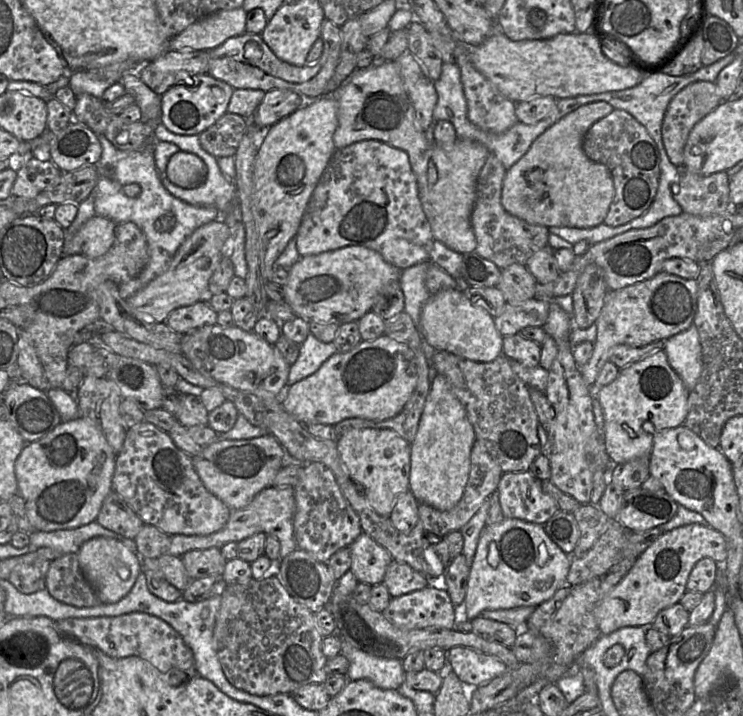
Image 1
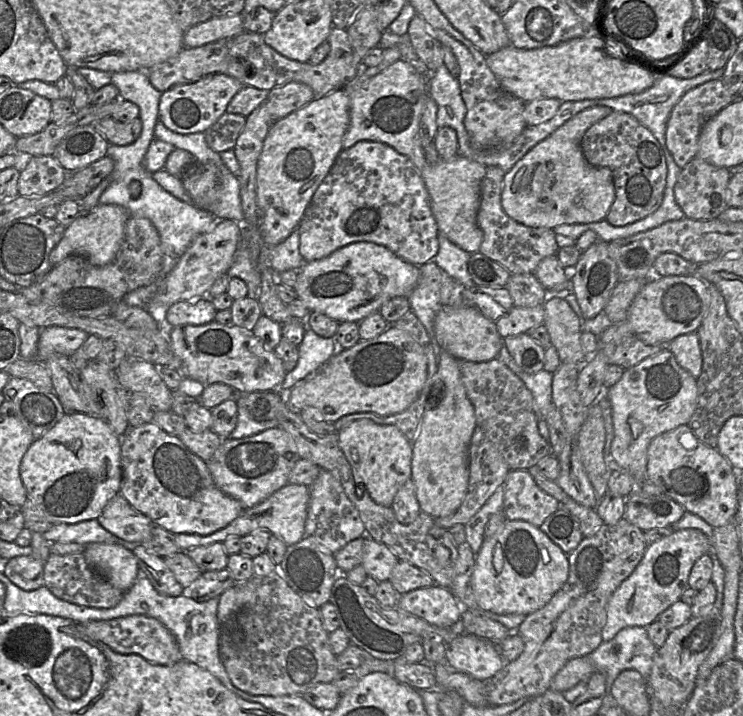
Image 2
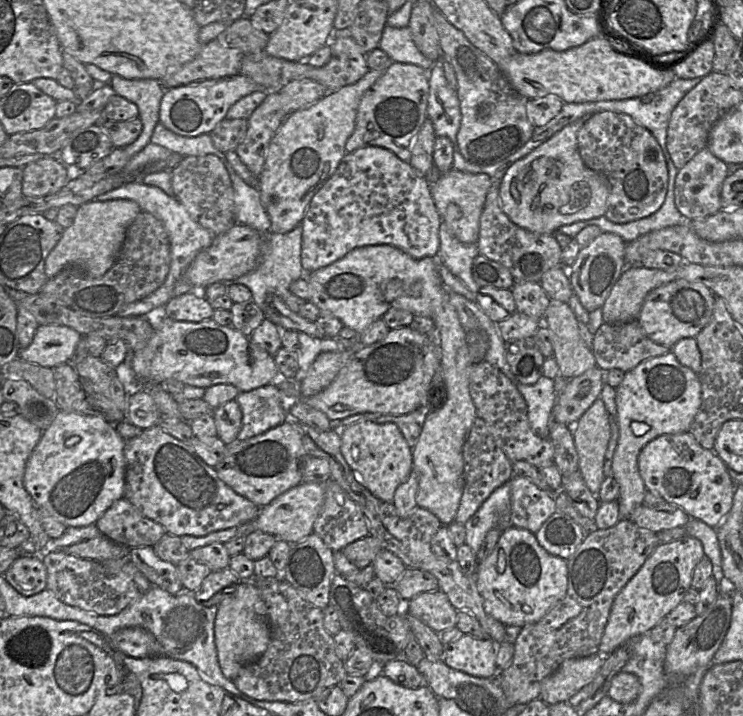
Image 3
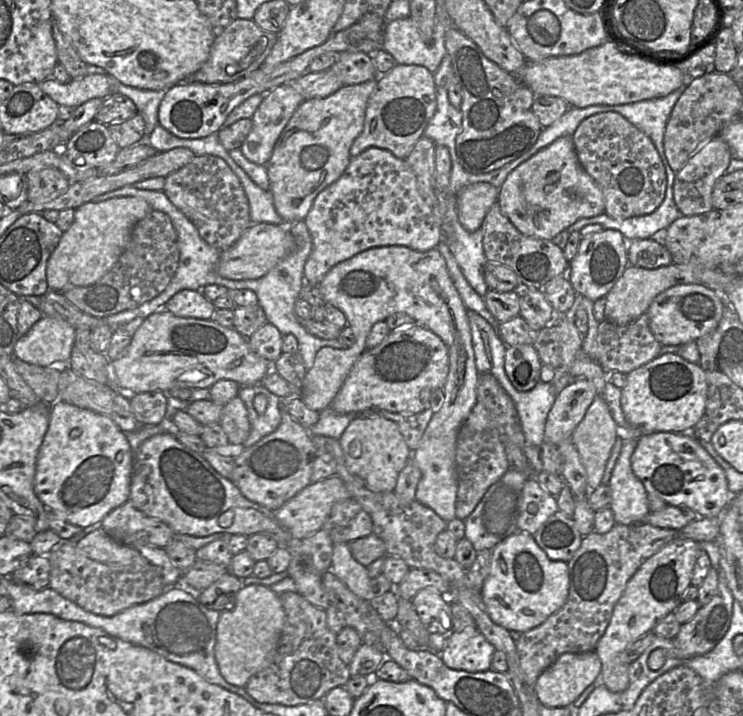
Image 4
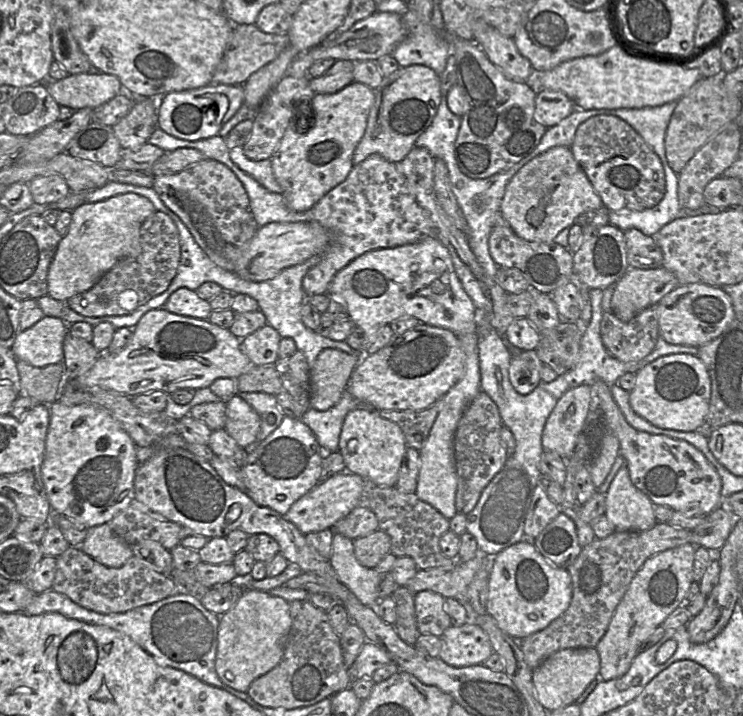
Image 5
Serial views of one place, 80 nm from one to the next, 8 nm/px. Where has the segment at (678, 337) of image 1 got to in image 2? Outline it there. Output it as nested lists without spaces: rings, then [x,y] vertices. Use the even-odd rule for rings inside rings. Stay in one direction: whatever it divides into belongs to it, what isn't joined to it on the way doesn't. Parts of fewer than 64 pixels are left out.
[[[696,331],[677,336],[668,344],[668,349],[683,369],[694,378],[699,377],[702,370],[702,353]]]

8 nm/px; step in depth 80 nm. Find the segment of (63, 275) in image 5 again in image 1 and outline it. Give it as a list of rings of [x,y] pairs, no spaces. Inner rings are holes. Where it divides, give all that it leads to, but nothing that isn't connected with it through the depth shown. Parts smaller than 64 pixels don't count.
[[[94,215],[85,222],[74,235],[68,235],[66,230],[66,238],[63,245],[63,256],[81,254],[95,259],[104,255],[114,243],[116,227],[117,224],[114,221],[102,216]]]

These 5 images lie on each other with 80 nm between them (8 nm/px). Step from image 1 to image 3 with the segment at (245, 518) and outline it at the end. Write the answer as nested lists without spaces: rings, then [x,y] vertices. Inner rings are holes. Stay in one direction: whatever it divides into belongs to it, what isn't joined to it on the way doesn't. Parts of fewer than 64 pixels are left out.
[[[302,482],[277,496],[268,505],[260,507],[258,516],[245,524],[212,532],[203,537],[184,535],[180,538],[183,545],[189,551],[214,542],[226,543],[233,538],[246,537],[248,534],[256,531],[272,534],[277,538],[277,540],[283,540],[289,544],[297,544],[307,538],[310,534],[314,533],[314,523],[323,507],[324,499],[325,483]]]

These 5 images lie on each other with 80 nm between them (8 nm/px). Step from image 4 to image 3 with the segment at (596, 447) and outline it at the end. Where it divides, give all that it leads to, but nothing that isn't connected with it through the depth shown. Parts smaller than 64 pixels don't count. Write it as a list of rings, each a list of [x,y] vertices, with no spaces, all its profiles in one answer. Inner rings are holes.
[[[599,397],[573,428],[579,470],[587,487],[596,496],[605,479],[603,467],[610,436],[610,416],[603,400]]]

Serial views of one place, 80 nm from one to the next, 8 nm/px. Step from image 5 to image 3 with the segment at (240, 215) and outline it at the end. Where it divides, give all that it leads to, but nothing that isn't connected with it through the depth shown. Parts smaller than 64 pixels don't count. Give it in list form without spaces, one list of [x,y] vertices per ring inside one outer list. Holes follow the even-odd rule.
[[[213,154],[188,156],[171,170],[174,197],[201,226],[220,235],[236,223],[234,190],[227,169]]]

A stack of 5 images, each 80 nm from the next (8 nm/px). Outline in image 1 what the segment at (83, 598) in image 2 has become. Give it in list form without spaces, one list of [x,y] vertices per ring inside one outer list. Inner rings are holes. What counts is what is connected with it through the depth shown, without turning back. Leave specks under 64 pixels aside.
[[[77,553],[64,554],[52,560],[44,583],[49,594],[64,604],[75,607],[97,607],[103,604],[84,576]]]

